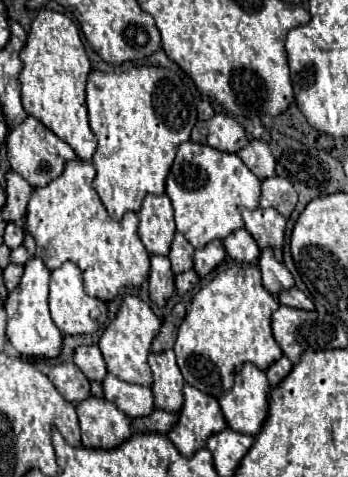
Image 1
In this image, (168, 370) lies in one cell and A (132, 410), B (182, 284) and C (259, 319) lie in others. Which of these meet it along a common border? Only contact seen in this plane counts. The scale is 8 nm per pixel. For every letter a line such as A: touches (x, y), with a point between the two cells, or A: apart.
A: touches (152, 396)
B: apart
C: touches (177, 366)

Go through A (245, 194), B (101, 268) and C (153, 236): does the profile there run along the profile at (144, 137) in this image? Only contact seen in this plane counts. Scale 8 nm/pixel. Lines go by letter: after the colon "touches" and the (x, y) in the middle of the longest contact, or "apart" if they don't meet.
A: touches (172, 163)
B: touches (101, 199)
C: touches (146, 195)

